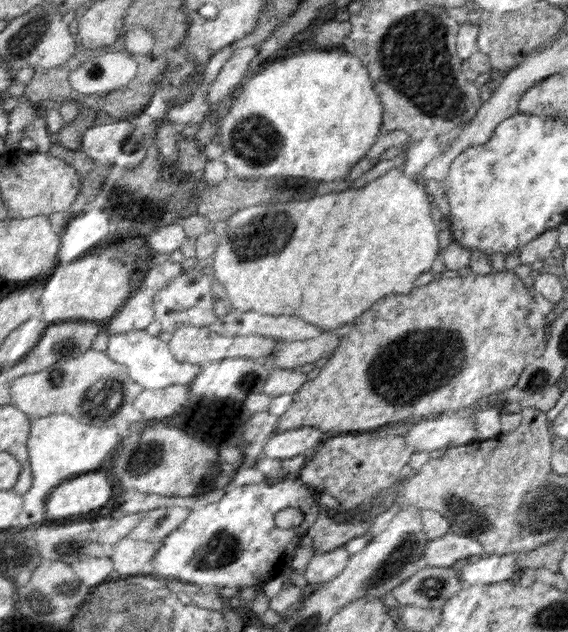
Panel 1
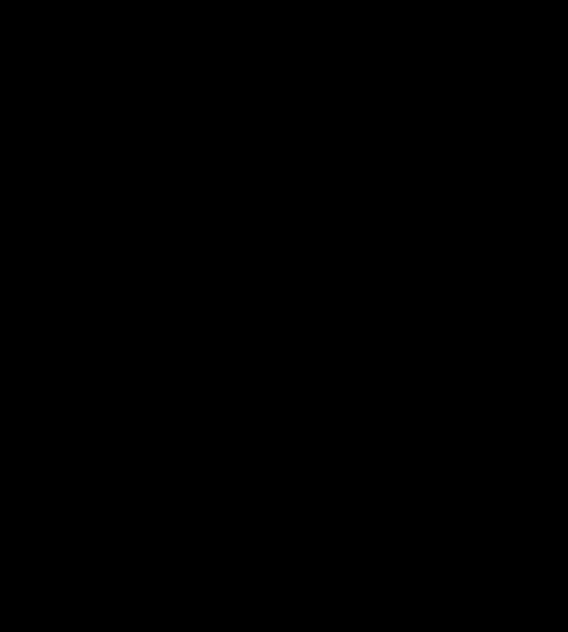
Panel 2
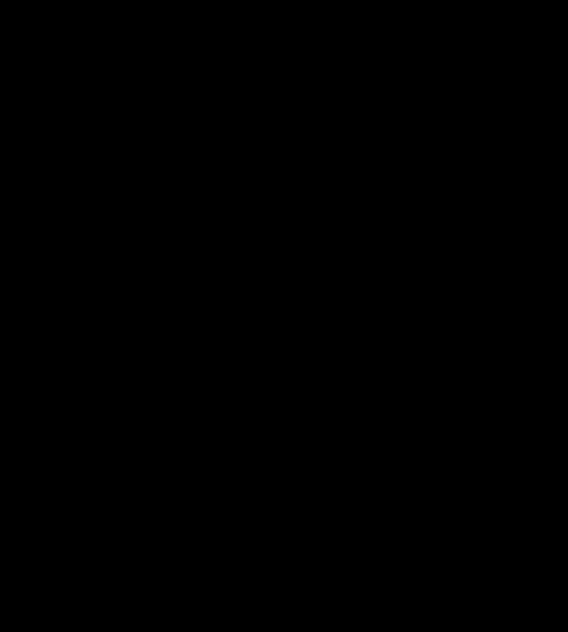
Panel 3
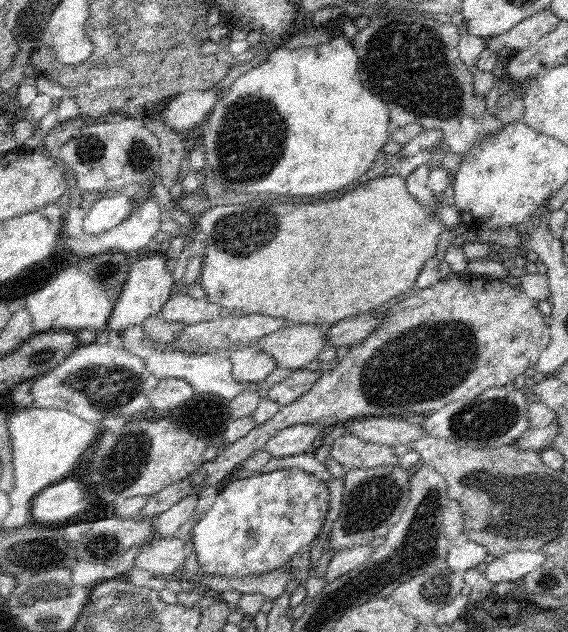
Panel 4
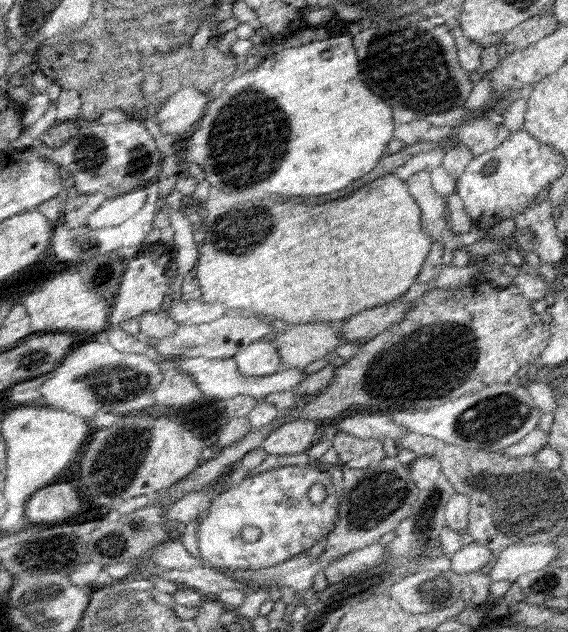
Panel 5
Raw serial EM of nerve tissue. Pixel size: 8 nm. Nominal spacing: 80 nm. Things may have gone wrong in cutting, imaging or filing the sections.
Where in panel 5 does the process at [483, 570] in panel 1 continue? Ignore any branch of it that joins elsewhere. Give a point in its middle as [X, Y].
[515, 561]

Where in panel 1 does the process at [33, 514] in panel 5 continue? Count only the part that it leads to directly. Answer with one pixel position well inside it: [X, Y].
[91, 491]

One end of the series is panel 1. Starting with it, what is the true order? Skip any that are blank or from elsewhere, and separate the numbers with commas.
1, 4, 5

